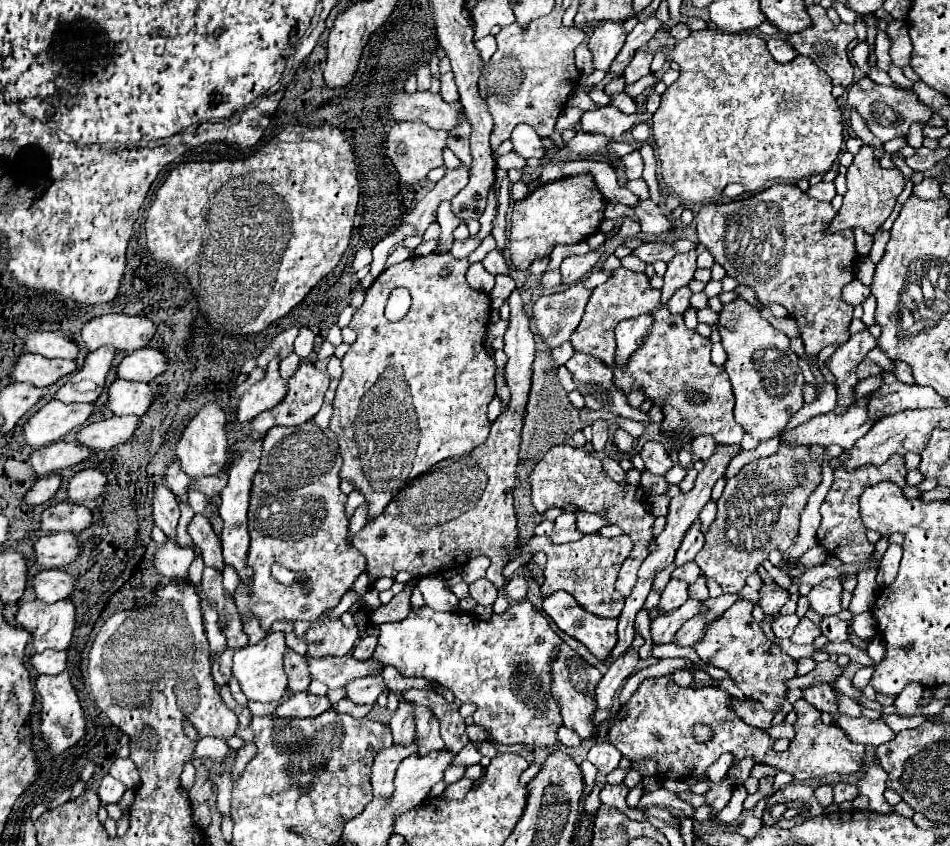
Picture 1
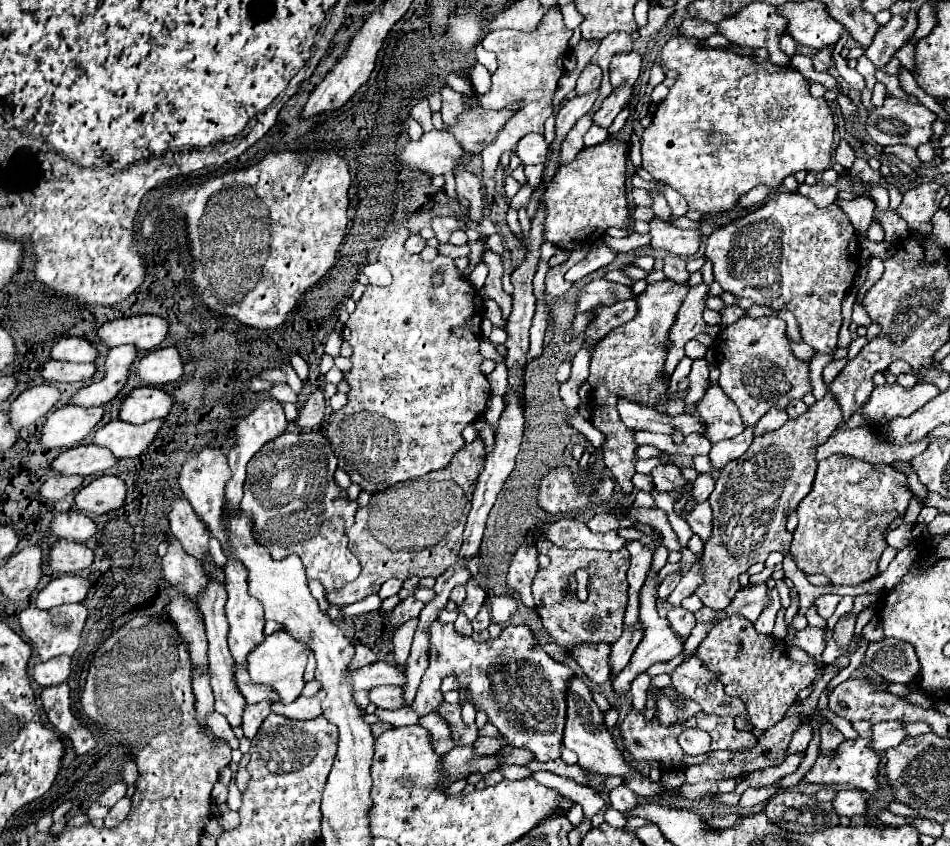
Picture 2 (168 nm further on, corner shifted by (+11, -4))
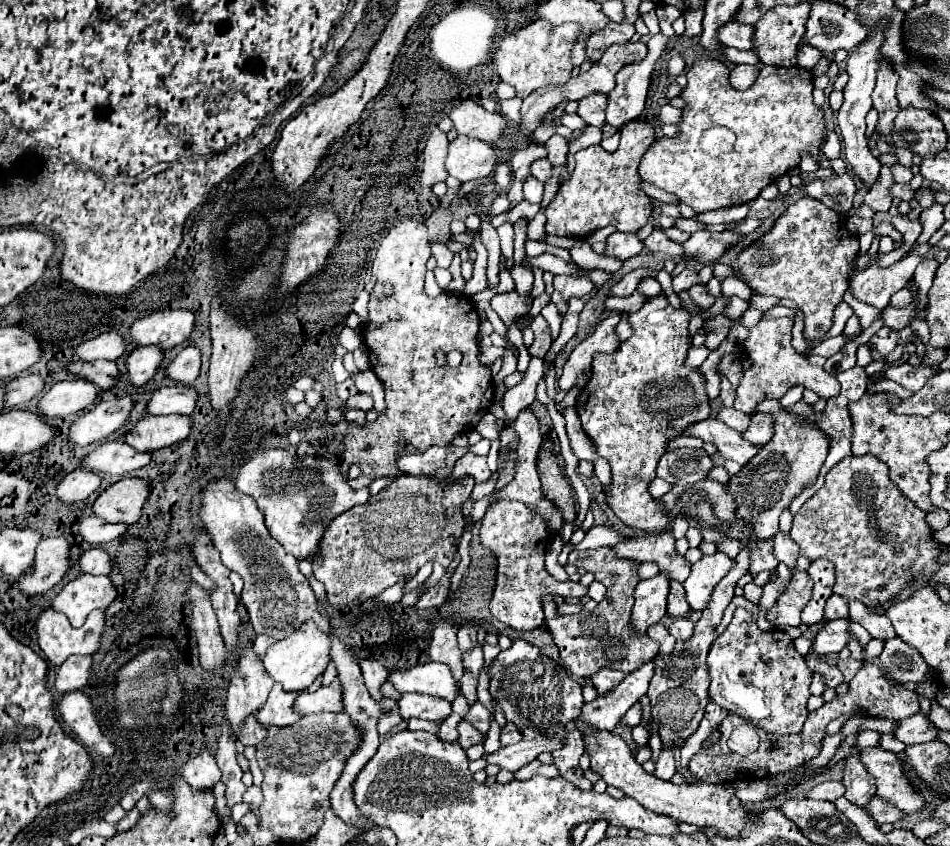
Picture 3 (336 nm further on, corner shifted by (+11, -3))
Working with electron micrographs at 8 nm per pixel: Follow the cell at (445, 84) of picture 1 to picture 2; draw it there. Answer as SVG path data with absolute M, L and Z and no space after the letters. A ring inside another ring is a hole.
M445 86L443 90L441 90L441 98L443 98L443 108L441 108L441 114L443 114L443 122L447 124L447 126L455 126L455 122L457 122L457 116L467 108L467 104L471 106L477 106L479 104L479 100L475 98L475 100L467 100L465 96L461 96L461 94L457 94L453 88L449 88L449 86Z

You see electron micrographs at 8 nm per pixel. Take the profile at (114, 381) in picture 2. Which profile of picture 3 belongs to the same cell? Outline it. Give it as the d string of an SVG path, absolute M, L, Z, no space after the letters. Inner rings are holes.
M135 347L131 353L125 357L125 367L127 367L127 377L133 387L145 385L161 367L163 353L159 347Z

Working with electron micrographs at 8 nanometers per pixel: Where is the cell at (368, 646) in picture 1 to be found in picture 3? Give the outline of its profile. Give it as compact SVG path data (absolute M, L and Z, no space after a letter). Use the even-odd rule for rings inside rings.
M367 657L367 659L361 659L361 671L363 671L365 685L367 685L369 693L371 693L371 697L373 697L375 701L379 701L379 699L381 699L381 695L379 695L379 685L385 683L385 677L387 677L385 665L383 665L381 661L377 661L377 659L369 659L369 657Z

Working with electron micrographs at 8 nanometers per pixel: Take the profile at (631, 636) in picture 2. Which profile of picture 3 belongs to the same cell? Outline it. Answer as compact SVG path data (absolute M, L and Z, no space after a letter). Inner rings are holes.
M663 573L637 583L635 605L631 613L631 627L637 633L645 635L647 629L665 615L667 593L669 593L669 577Z

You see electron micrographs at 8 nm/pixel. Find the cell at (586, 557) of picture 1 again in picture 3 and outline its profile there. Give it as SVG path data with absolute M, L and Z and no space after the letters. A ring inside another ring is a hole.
M609 547L599 549L587 549L587 551L571 551L569 563L577 567L585 567L595 575L597 581L601 581L607 587L605 599L591 611L581 615L561 615L557 609L557 603L553 601L553 595L543 595L543 611L545 611L545 625L559 647L563 665L577 677L591 677L601 667L613 667L623 673L629 673L643 665L645 661L653 659L659 651L659 645L651 641L649 637L637 635L629 627L631 607L633 607L633 589L639 583L637 577L637 561L635 559L621 559L615 553L611 553Z

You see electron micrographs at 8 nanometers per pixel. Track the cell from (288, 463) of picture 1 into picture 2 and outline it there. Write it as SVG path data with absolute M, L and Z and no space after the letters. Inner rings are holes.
M285 432L279 438L275 438L275 442L269 442L269 446L263 446L263 450L259 450L259 454L255 454L247 464L247 480L243 488L245 496L241 500L241 510L253 514L255 538L259 538L259 544L267 546L273 558L279 560L283 556L297 554L303 560L307 578L319 580L325 586L325 590L353 582L361 570L359 560L347 548L347 536L345 536L345 530L353 526L353 518L359 506L357 502L347 498L347 490L341 490L335 484L335 470L337 470L337 458L323 434Z

